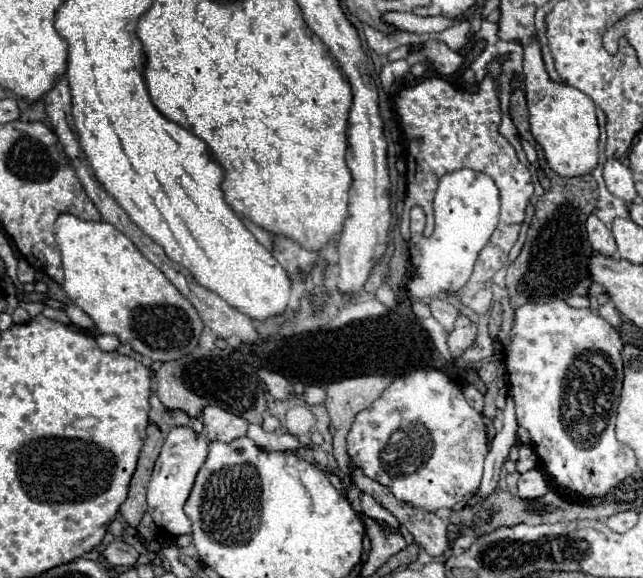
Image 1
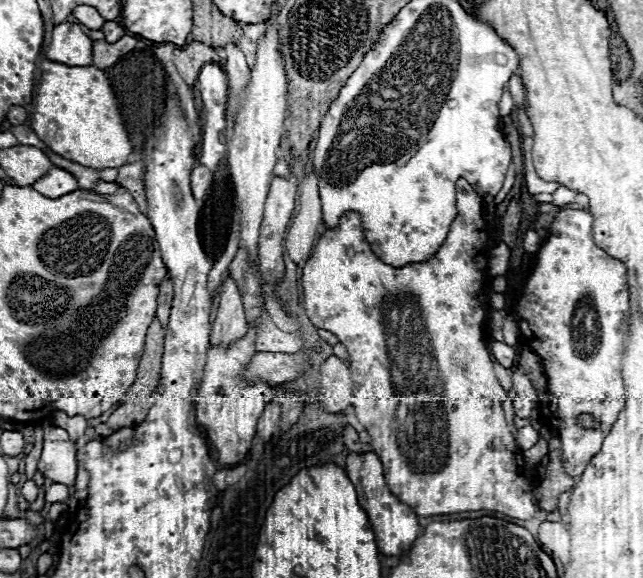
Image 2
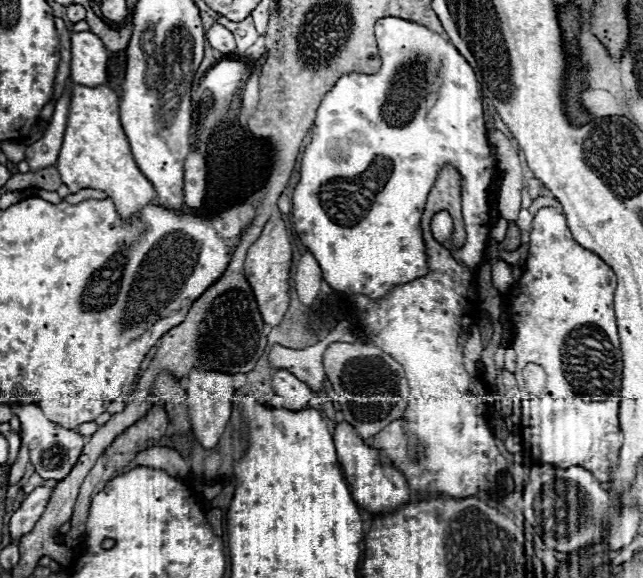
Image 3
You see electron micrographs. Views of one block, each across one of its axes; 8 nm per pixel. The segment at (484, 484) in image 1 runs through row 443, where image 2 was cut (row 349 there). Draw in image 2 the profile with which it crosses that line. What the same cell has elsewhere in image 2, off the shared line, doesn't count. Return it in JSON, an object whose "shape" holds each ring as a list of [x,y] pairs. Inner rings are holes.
{"shape":[[[492,340],[490,350],[492,350],[492,354],[496,356],[496,360],[498,360],[502,366],[512,368],[512,366],[516,364],[516,348],[512,348],[512,346],[504,344],[504,342],[496,342],[496,340]]]}

